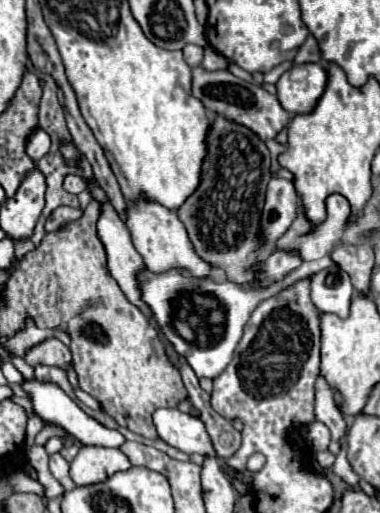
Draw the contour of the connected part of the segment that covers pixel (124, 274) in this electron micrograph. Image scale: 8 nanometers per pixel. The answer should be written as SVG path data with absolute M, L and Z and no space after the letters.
M88 184L88 188L90 188L92 196L94 196L96 200L102 202L102 214L100 214L100 220L98 220L98 236L100 236L100 240L102 240L104 248L106 248L110 274L114 276L114 280L118 282L118 286L122 288L124 296L126 296L134 306L138 306L140 312L144 312L144 316L146 316L146 318L154 324L154 328L156 328L156 322L152 320L152 312L148 312L148 308L144 308L144 300L140 300L140 288L136 288L136 272L140 272L140 268L144 268L146 264L144 264L142 256L136 252L136 248L134 248L134 244L132 244L132 238L130 238L130 232L128 232L126 224L118 218L118 214L116 214L114 208L110 206L106 194L104 194L100 188L94 188L92 184Z

